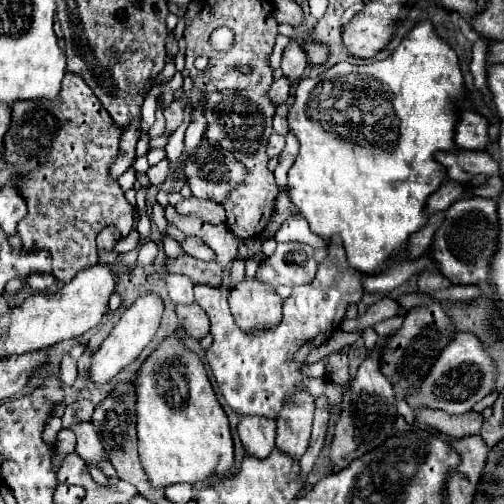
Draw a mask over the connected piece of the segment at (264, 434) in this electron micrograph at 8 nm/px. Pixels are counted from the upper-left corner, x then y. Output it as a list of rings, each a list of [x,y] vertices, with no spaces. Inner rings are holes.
[[[240,416],[238,436],[252,456],[266,458],[274,448],[276,422],[262,416]]]

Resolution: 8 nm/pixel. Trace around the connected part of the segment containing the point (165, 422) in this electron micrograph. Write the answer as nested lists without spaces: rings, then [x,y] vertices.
[[[166,336],[158,348],[146,358],[140,366],[136,380],[136,430],[138,430],[138,454],[142,458],[142,466],[150,478],[154,488],[166,488],[178,482],[204,482],[214,472],[226,474],[234,466],[234,442],[230,436],[228,418],[212,390],[212,384],[206,376],[206,368],[200,356],[186,348],[186,344],[176,336]]]

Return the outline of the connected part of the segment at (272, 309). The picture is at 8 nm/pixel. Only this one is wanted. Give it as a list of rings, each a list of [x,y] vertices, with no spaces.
[[[246,278],[234,286],[230,308],[242,330],[276,326],[282,318],[282,298],[256,278]]]

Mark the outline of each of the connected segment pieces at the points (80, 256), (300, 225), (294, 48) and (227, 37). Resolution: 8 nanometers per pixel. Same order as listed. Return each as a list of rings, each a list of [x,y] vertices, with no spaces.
[[[68,72],[62,80],[62,90],[54,102],[46,102],[46,98],[42,98],[42,102],[38,102],[38,98],[34,102],[14,102],[2,158],[6,164],[18,166],[16,176],[20,180],[16,186],[28,204],[28,214],[18,224],[18,236],[22,238],[26,252],[36,246],[38,250],[46,248],[52,254],[52,274],[62,282],[70,282],[80,270],[98,264],[96,236],[102,228],[114,224],[120,228],[122,236],[134,228],[134,208],[124,198],[118,182],[108,174],[110,164],[118,156],[120,136],[122,128],[112,122],[110,114],[94,96],[90,86],[72,72]]]
[[[290,216],[282,228],[276,232],[274,236],[276,242],[288,242],[288,240],[298,240],[298,242],[304,242],[304,244],[310,244],[314,250],[328,250],[326,248],[326,242],[316,236],[314,232],[310,232],[308,228],[308,222],[300,216]]]
[[[294,40],[288,42],[288,46],[284,48],[284,54],[282,54],[282,72],[290,78],[292,84],[302,76],[306,66],[308,66],[306,64],[306,56],[300,50],[298,42],[294,42]]]
[[[218,28],[218,30],[214,30],[214,34],[212,34],[212,38],[210,38],[210,42],[212,42],[212,46],[214,46],[216,50],[228,50],[228,48],[232,46],[232,40],[234,40],[234,34],[232,34],[232,30],[228,30],[228,28]]]

